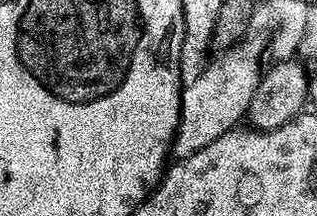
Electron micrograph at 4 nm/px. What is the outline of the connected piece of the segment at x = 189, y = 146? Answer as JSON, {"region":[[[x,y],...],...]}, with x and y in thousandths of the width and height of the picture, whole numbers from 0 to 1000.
{"region":[[[767,190],[748,218],[678,250],[653,287],[644,338],[577,398],[562,606],[543,685],[562,736],[590,736],[625,690],[644,690],[644,671],[669,671],[681,634],[707,634],[707,616],[738,602],[776,551],[795,431],[808,431],[808,394],[833,343],[833,310],[814,296],[814,218],[789,194]]]}

